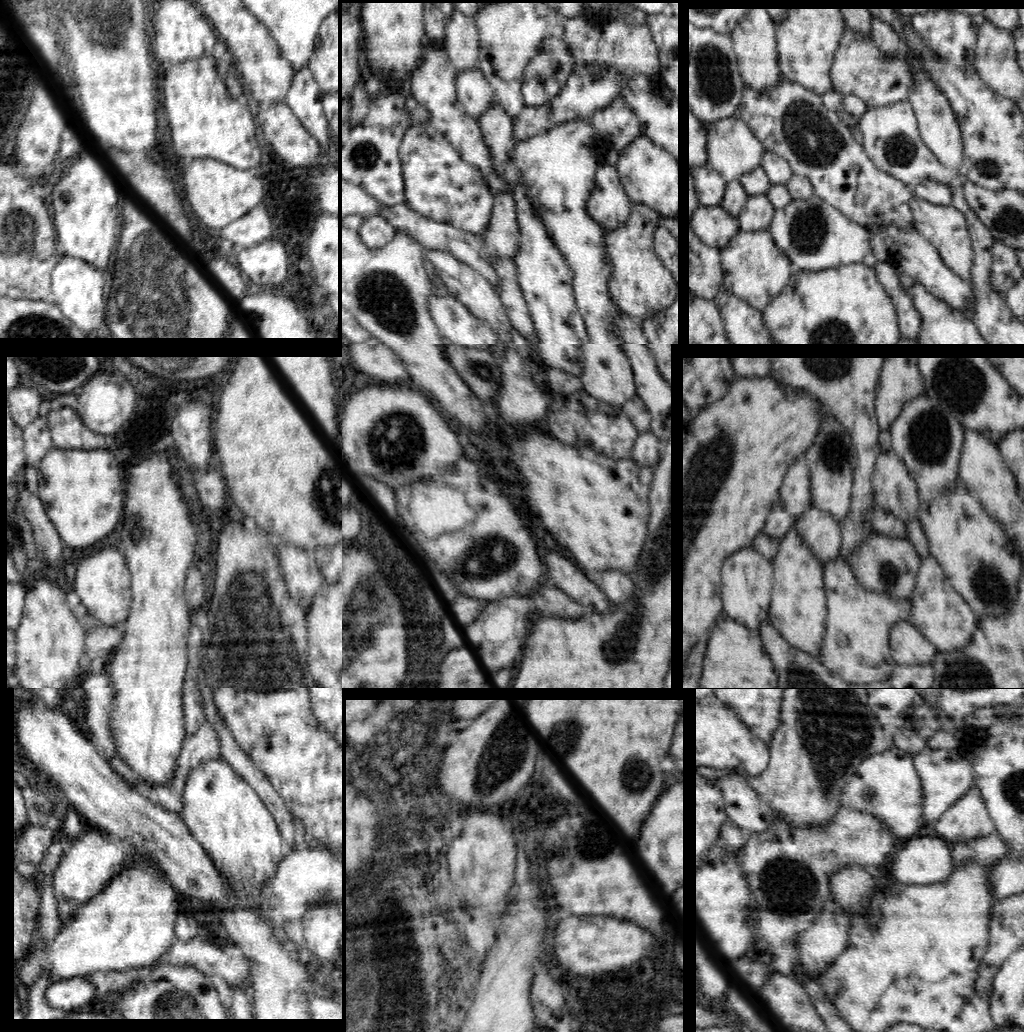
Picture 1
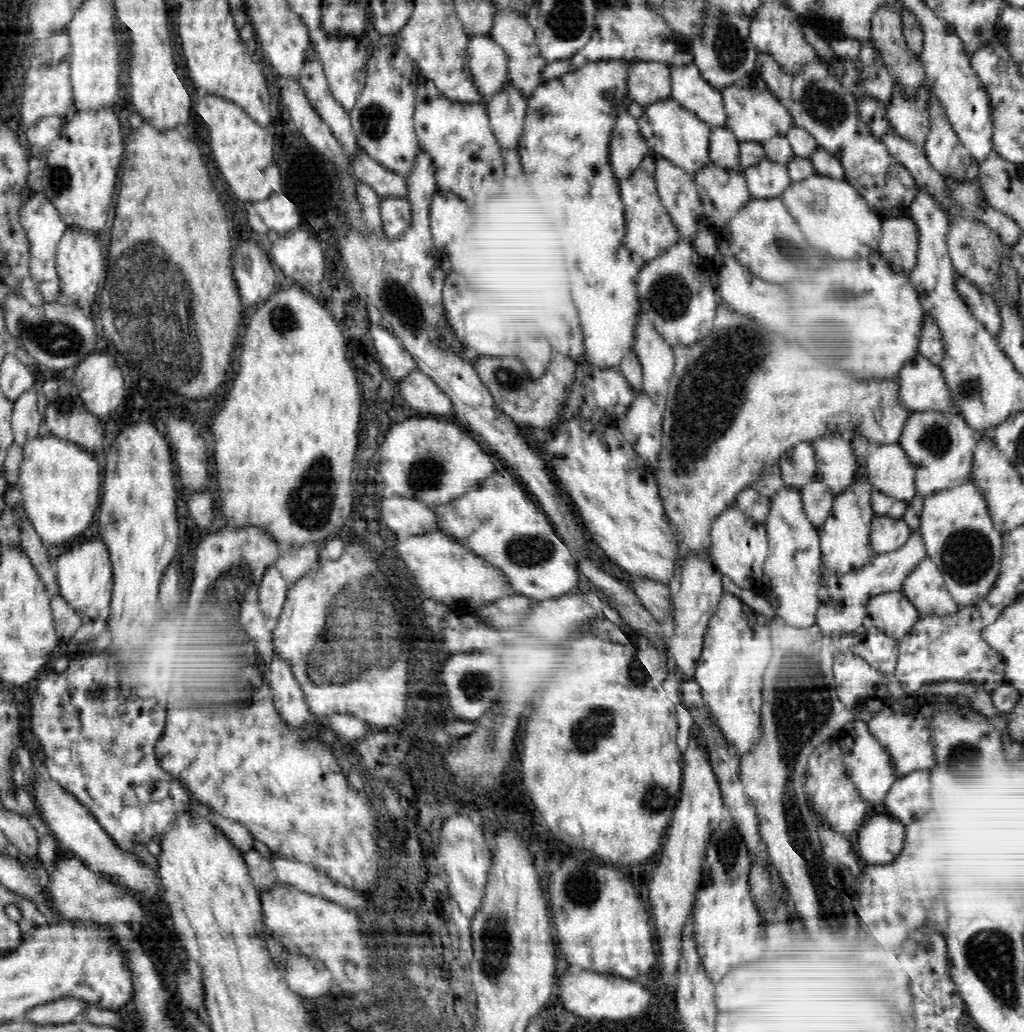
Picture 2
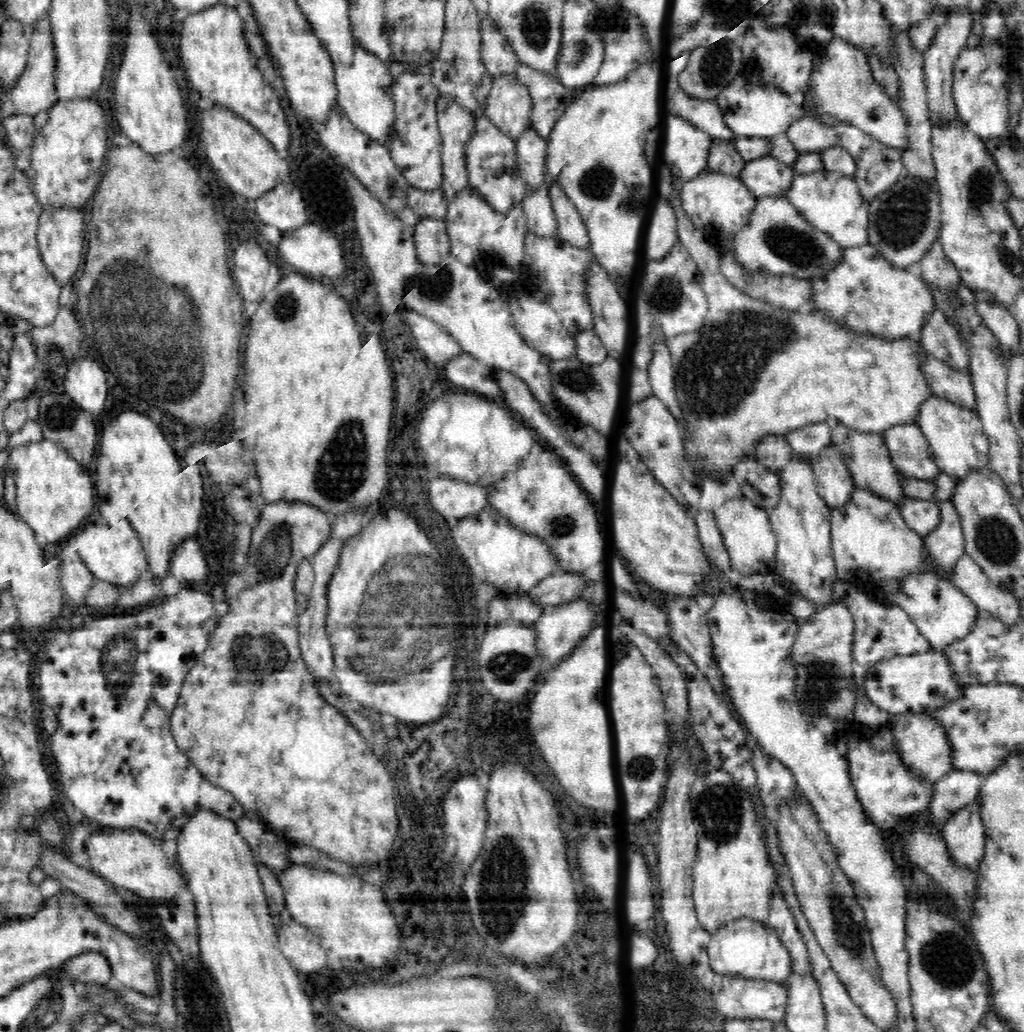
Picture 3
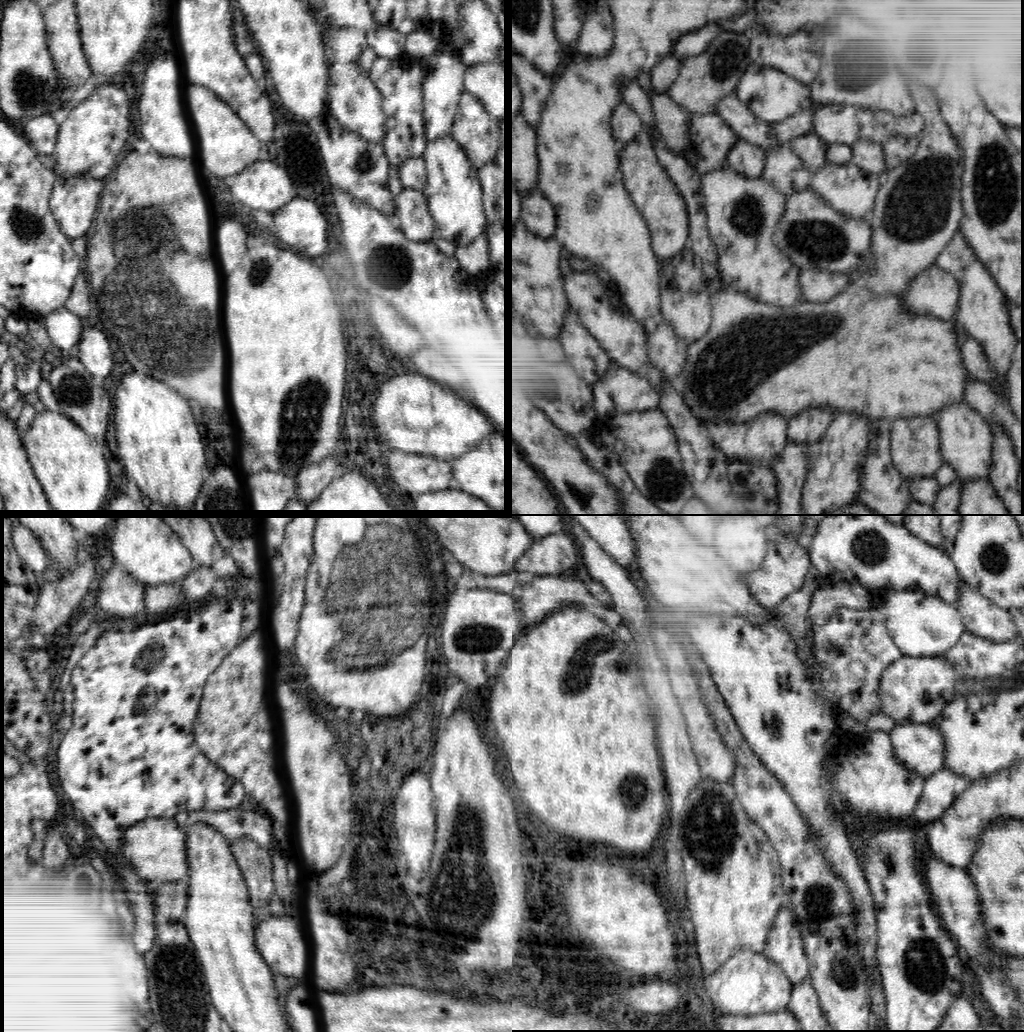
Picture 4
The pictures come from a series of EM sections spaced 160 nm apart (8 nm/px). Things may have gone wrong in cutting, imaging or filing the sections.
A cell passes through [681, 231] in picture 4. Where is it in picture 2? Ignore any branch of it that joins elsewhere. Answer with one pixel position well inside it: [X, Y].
[649, 232]

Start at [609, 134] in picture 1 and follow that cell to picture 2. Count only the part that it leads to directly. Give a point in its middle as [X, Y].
[649, 81]

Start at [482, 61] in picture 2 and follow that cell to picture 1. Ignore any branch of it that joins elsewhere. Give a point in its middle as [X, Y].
[474, 93]

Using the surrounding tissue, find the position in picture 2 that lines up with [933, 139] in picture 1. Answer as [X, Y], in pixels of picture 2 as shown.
[954, 126]

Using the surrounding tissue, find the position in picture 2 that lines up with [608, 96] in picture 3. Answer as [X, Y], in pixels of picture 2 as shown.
[596, 61]

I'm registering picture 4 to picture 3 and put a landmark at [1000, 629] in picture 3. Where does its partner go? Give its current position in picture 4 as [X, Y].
[976, 641]

